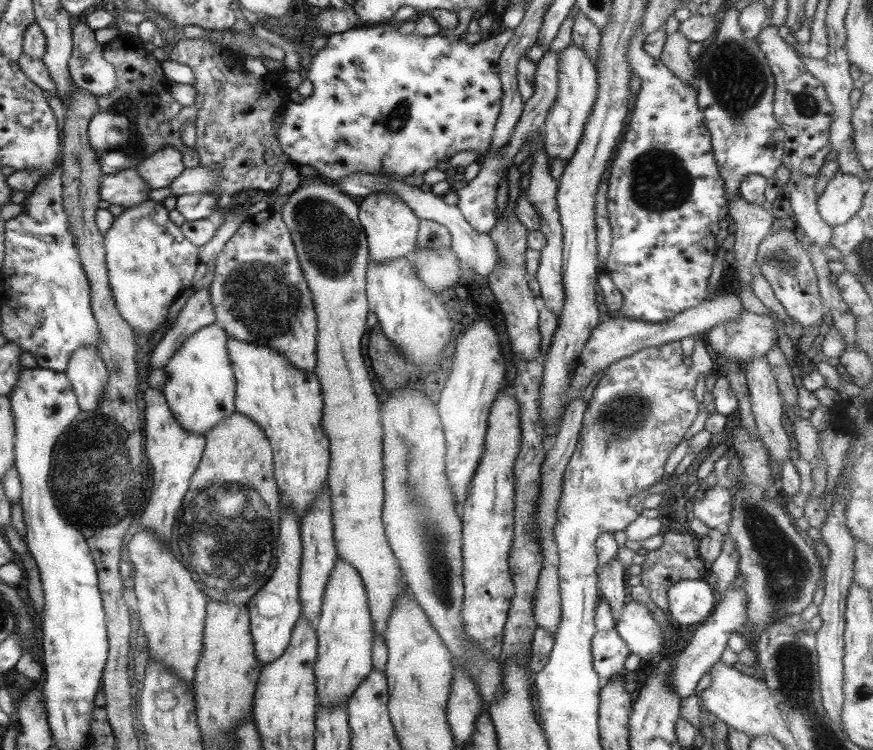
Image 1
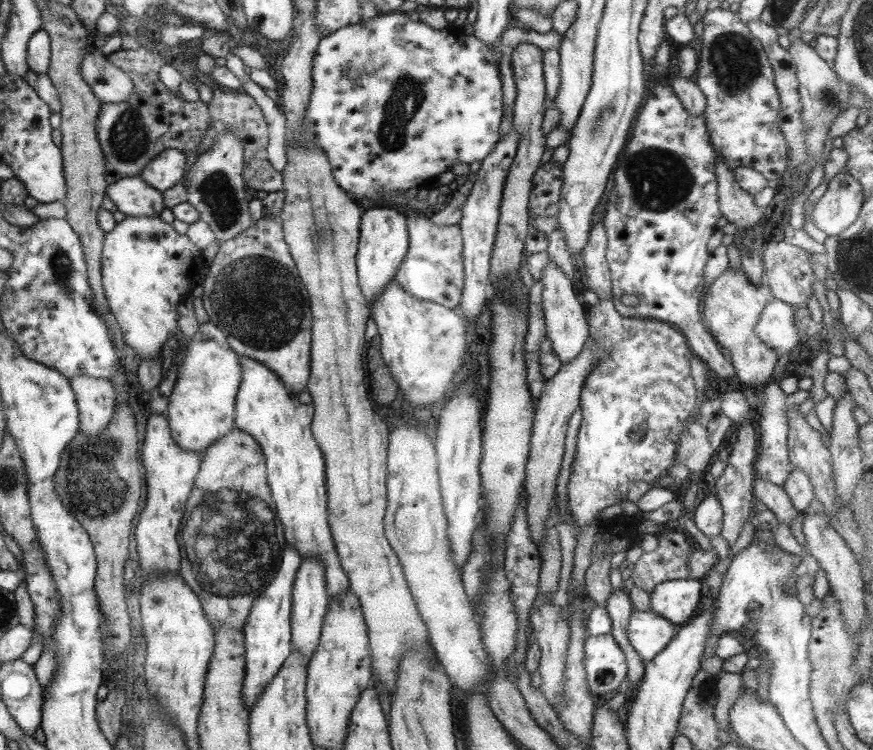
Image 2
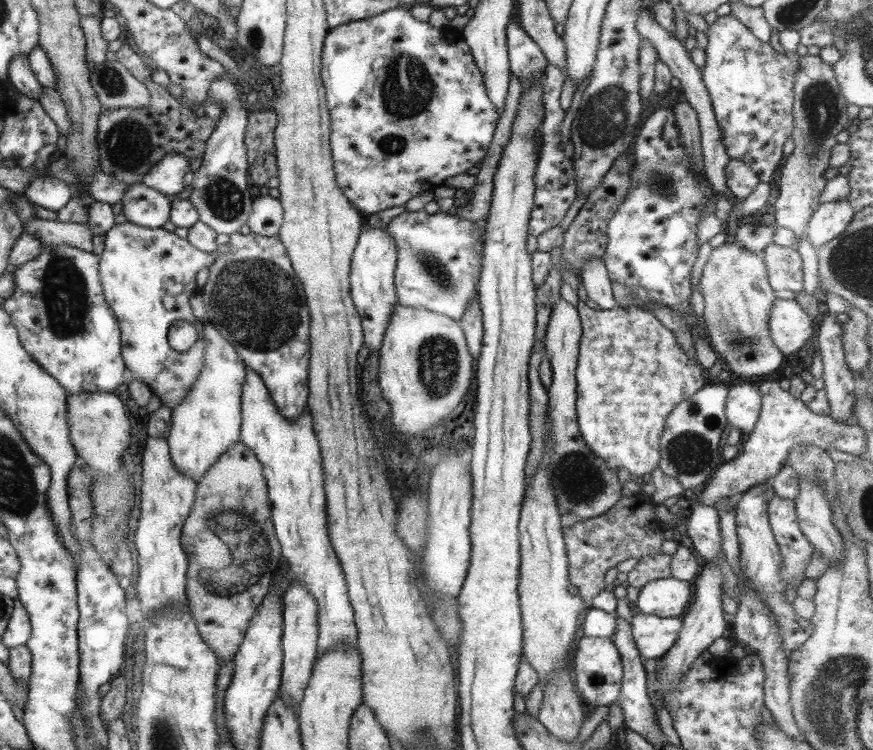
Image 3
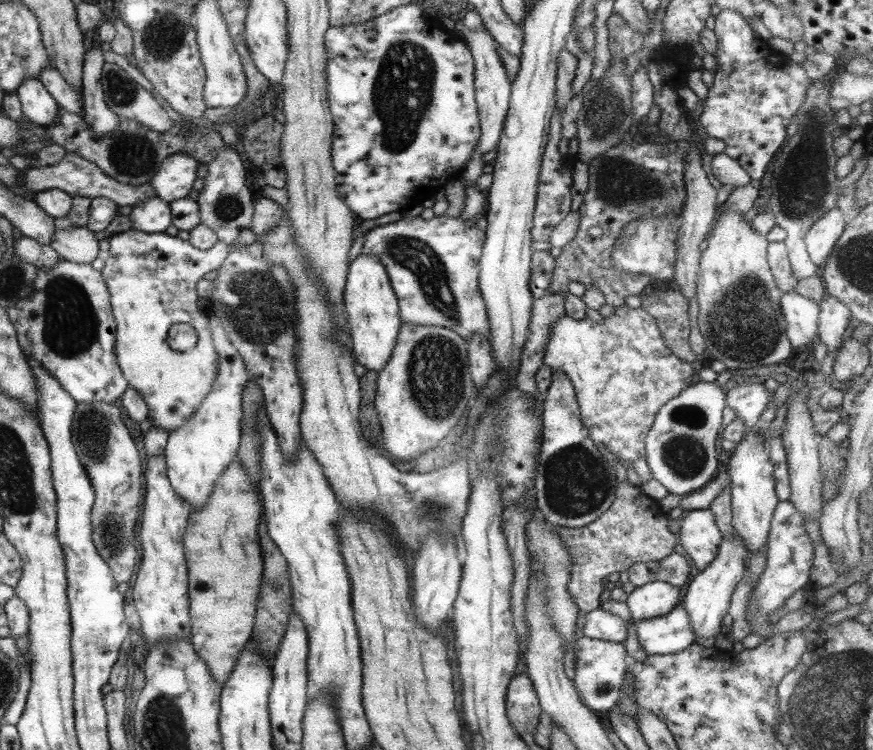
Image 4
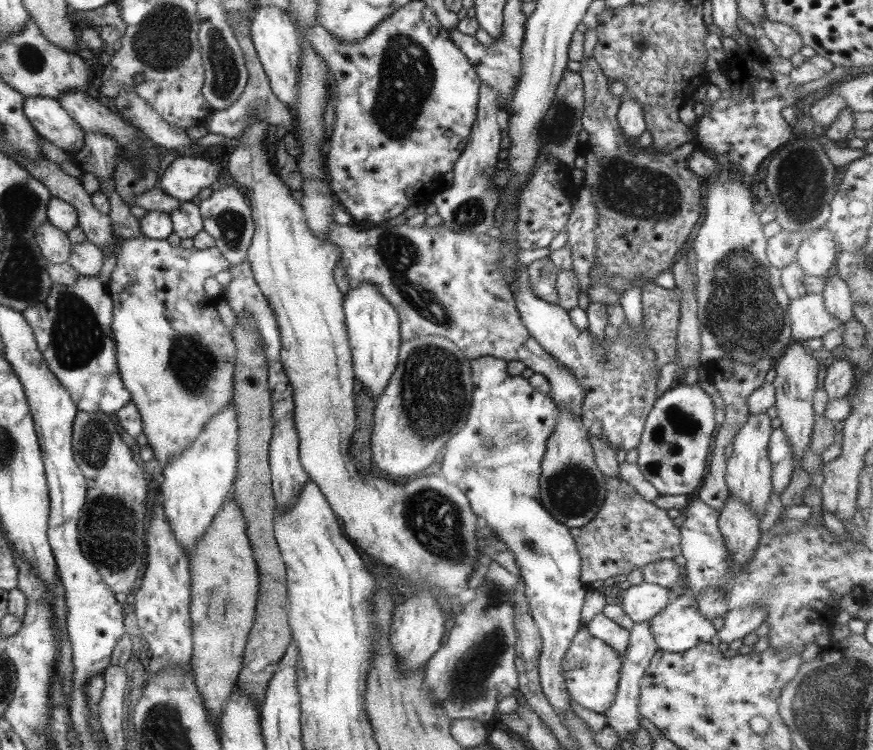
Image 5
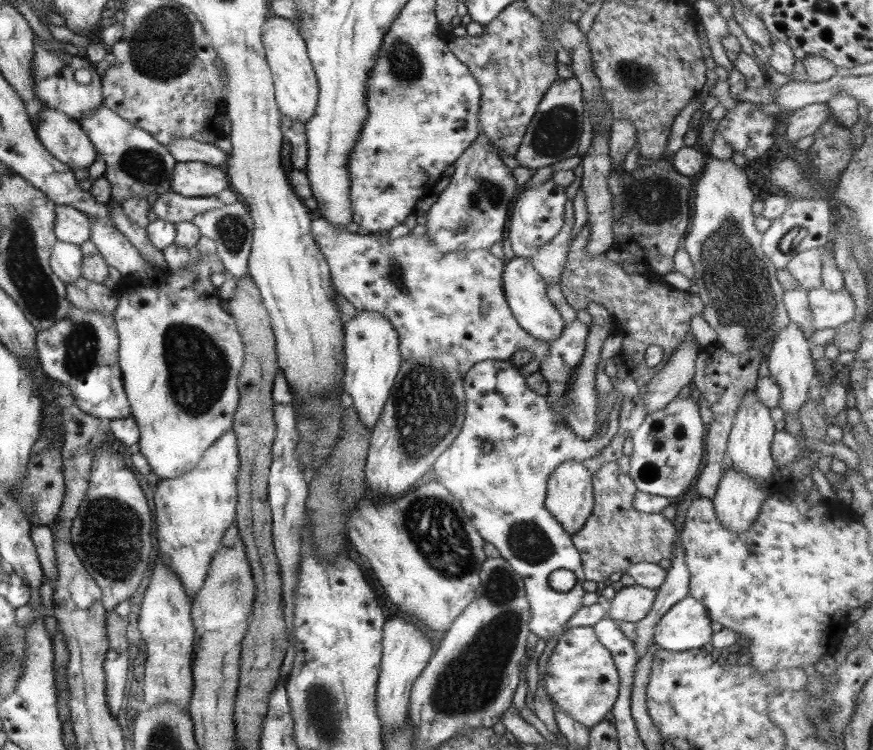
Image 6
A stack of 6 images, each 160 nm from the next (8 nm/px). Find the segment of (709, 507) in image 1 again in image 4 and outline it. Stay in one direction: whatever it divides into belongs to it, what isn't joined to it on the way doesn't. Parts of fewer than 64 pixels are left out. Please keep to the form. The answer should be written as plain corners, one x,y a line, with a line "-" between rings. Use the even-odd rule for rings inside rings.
708,509
685,512
681,516
678,538
697,572
705,570
705,567
713,562
722,541
714,514

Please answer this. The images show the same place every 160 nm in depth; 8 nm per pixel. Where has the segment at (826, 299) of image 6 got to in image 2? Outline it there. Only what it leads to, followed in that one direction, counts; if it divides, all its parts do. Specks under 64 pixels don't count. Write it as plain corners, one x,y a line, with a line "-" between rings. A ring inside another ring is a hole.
771,299
762,310
754,331
759,340
778,356
799,349
802,334
795,328
794,308
777,299

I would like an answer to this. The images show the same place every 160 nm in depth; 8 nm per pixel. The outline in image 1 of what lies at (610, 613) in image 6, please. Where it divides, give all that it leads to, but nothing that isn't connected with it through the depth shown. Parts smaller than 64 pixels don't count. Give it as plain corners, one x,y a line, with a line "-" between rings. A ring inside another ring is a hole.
704,579
680,580
666,592
667,616
677,624
697,624
714,609
715,600

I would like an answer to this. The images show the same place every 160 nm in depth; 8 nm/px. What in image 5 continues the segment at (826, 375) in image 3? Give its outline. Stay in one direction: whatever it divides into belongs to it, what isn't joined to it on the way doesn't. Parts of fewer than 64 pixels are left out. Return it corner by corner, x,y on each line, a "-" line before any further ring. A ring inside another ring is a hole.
829,273
822,288
823,304
827,312
840,323
852,318
852,301
849,287
837,275

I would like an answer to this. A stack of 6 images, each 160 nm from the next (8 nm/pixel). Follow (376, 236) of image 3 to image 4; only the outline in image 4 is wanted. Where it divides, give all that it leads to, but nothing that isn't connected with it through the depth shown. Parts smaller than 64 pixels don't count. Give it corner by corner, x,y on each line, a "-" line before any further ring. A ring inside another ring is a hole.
358,254
347,267
343,289
343,308
346,314
350,352
365,371
379,373
389,361
402,325
396,296
384,266
372,254

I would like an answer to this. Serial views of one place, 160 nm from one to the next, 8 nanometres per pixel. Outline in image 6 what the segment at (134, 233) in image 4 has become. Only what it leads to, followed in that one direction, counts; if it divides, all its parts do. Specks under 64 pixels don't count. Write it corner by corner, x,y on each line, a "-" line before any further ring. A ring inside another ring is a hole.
201,254
199,262
188,260
183,271
170,273
169,269
146,262
146,280
128,280
118,291
117,308
113,318
118,336
118,366
130,416
138,429
139,454
145,458
150,472
159,481
177,478
193,470
202,454
225,431
232,430
232,421
238,406
237,376
243,363
243,343
233,317
221,309
218,289
209,282
209,275
224,271
215,254

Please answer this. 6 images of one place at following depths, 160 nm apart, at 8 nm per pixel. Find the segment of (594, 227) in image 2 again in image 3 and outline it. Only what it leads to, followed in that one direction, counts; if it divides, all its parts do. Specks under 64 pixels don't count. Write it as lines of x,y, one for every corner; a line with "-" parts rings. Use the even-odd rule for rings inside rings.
601,258
586,260
580,271
579,280
583,284
586,296
595,302
601,310
609,310
616,306
613,300
607,269

